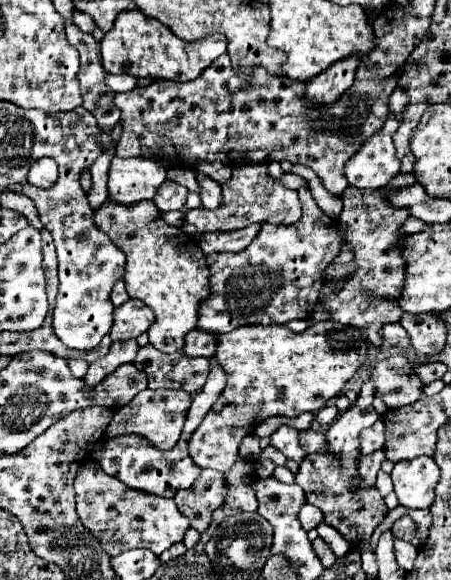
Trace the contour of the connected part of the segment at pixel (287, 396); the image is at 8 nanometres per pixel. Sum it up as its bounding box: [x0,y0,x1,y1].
[189,322,367,472]

